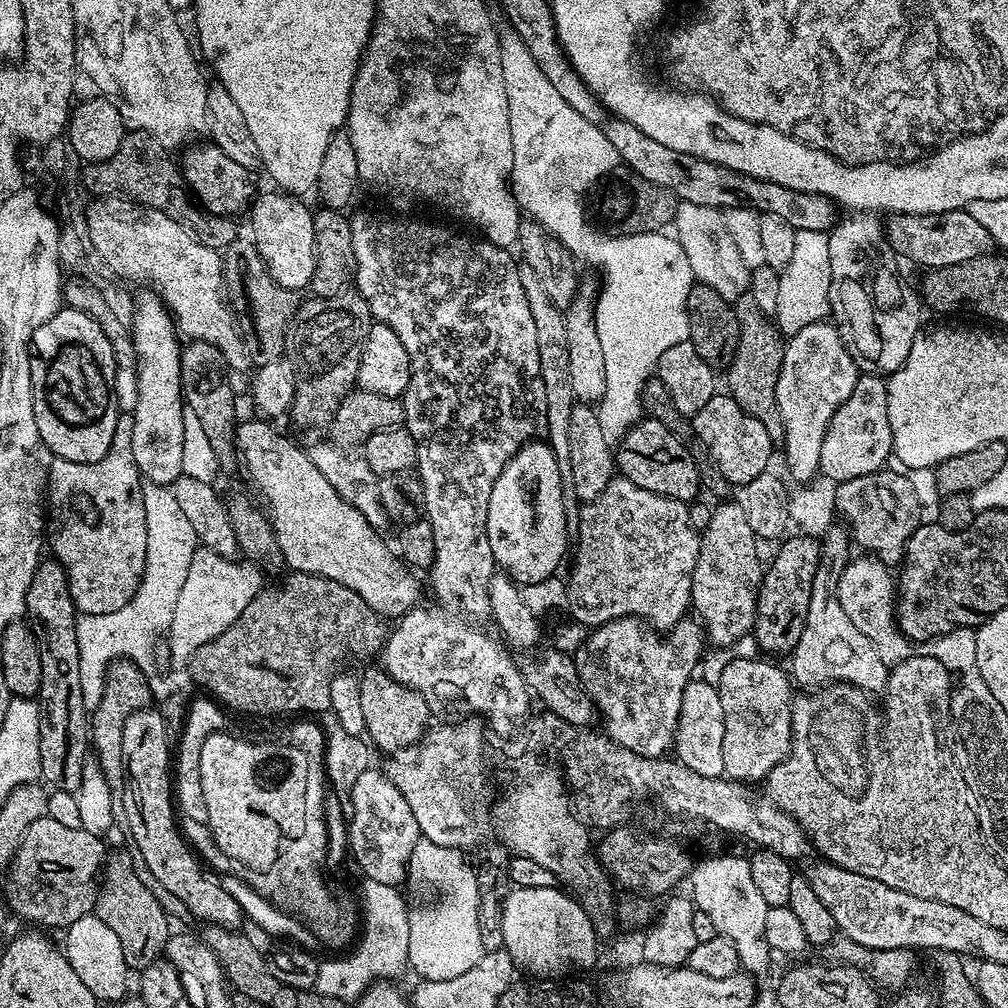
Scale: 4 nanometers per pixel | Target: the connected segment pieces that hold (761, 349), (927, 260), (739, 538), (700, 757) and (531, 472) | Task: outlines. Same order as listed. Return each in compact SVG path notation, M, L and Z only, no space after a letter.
M749 294L740 296L734 301L738 318L738 350L732 363L726 369L728 375L727 391L750 414L750 418L758 418L762 426L766 426L766 434L770 434L773 445L784 443L784 427L782 414L778 410L778 374L782 370L785 337L775 323L758 308L754 298Z
M955 208L949 212L931 212L930 214L906 214L898 212L887 217L886 244L897 257L905 256L916 264L921 264L924 270L935 270L946 266L958 266L962 262L970 262L979 256L987 256L993 251L994 245L985 228L963 208Z
M720 502L718 506L715 505L711 509L710 522L706 528L700 532L700 549L698 550L698 562L694 566L694 578L692 579L692 603L695 615L698 617L699 623L702 625L704 635L709 641L712 640L716 644L726 644L726 646L732 646L736 640L743 638L743 636L749 635L756 627L756 607L758 606L758 594L760 593L760 581L762 579L762 567L760 568L760 556L756 553L756 547L758 547L758 541L754 530L750 530L750 522L746 519L746 510L742 510L742 506L738 502L732 502L732 504L724 504L728 502Z
M693 678L686 690L682 690L682 710L678 714L674 752L680 755L680 764L702 774L702 778L720 778L724 776L722 762L722 737L726 735L726 722L722 718L722 698L720 689L708 680Z
M533 442L519 448L502 470L494 490L490 494L488 511L488 541L497 565L507 572L517 584L527 586L557 575L556 567L564 560L564 551L570 548L570 524L564 513L565 481L560 478L558 462L551 447L544 442Z

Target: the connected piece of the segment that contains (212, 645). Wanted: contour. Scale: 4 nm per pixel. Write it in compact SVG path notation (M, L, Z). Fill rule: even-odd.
M289 571L287 575L288 577L285 578L282 584L276 584L273 588L269 588L269 586L261 588L257 596L246 606L246 610L242 610L242 614L238 614L238 618L234 623L225 632L218 634L218 638L206 642L206 646L198 646L198 650L191 658L190 673L192 672L193 682L201 684L205 688L203 691L212 700L223 705L225 709L230 710L230 708L233 708L234 711L245 712L248 716L284 716L287 712L327 713L332 707L330 684L333 676L338 671L336 663L340 660L340 651L343 650L344 644L350 643L351 640L356 644L372 644L375 640L383 641L390 631L389 621L381 616L379 612L373 610L357 592L342 586L342 582L334 582L330 578L315 576L309 572Z

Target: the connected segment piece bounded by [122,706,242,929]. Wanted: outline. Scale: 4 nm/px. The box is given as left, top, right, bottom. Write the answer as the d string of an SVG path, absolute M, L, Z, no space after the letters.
M149 706L143 708L142 710L138 710L134 714L130 714L130 718L126 720L126 726L122 730L122 758L124 759L124 774L126 777L122 799L124 799L124 820L126 823L128 823L128 832L130 835L132 835L133 842L136 843L137 849L135 848L135 851L138 853L138 856L138 851L140 851L140 856L142 859L144 859L144 864L146 867L148 867L149 874L152 875L151 879L155 881L155 883L166 886L166 890L170 890L170 894L174 894L174 898L179 898L179 900L188 907L188 911L193 917L196 915L198 919L204 920L203 923L205 925L217 924L223 928L239 929L241 927L240 920L242 921L242 913L239 908L239 903L236 902L234 898L230 896L230 894L226 894L225 887L222 886L222 882L220 881L220 876L217 875L216 872L205 867L200 856L193 851L187 840L185 840L181 835L181 829L178 827L178 816L174 811L174 780L170 775L170 754L168 758L168 751L170 751L170 745L168 743L168 739L166 738L164 715L160 711L158 711L155 707Z

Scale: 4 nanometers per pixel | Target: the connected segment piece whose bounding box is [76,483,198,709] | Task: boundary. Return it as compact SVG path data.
M145 483L144 505L146 579L140 591L129 604L122 606L122 610L114 610L114 614L86 614L76 618L78 674L82 674L82 698L89 709L96 708L102 698L104 676L113 660L131 660L145 674L151 673L156 664L156 635L167 633L174 614L174 602L178 602L178 590L182 590L186 582L188 567L198 547L194 526L190 526L186 514L182 514L171 487Z

